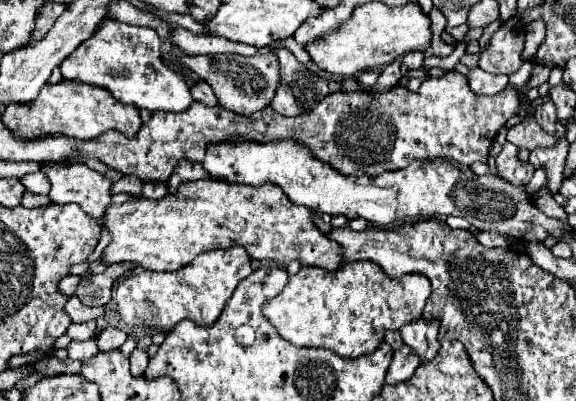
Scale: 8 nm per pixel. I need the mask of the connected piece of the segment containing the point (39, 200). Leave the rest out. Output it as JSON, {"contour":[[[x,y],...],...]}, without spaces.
{"contour":[[[26,192],[24,198],[22,198],[22,206],[26,206],[26,208],[40,208],[40,206],[46,206],[46,204],[50,204],[48,196]]]}

